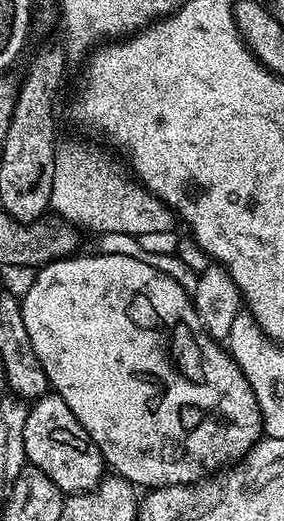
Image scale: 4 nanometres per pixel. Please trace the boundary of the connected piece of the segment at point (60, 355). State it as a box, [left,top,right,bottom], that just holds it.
[20,253,263,489]

